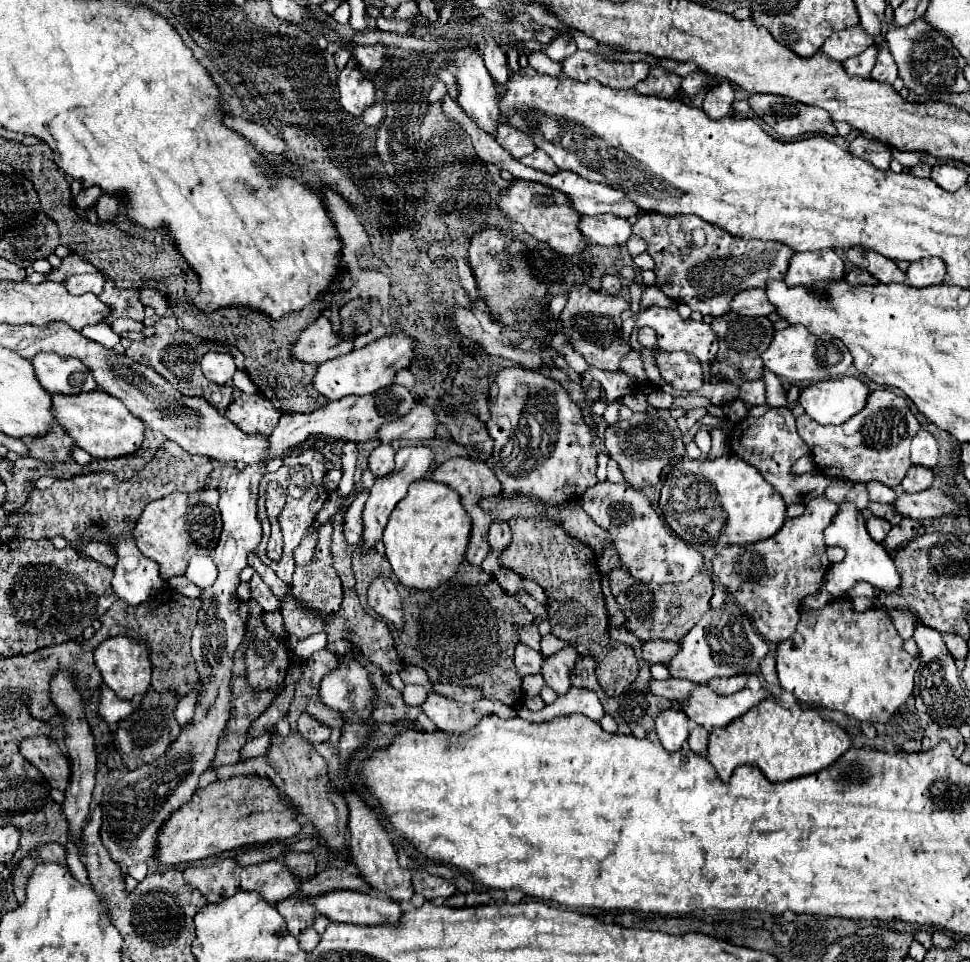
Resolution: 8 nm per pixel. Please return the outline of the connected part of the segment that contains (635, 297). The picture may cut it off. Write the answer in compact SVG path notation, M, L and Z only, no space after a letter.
M631 283L631 287L629 287L629 295L631 295L631 311L633 313L639 313L639 309L641 309L641 291L643 291L645 287L641 285L641 283Z

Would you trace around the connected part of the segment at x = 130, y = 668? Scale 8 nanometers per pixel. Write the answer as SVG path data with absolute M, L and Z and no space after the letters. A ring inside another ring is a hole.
M117 635L117 637L105 639L95 649L95 665L101 671L103 683L107 687L111 687L115 691L115 695L121 699L133 699L135 695L143 695L149 689L151 653L149 653L149 645L143 639L127 637L127 635Z

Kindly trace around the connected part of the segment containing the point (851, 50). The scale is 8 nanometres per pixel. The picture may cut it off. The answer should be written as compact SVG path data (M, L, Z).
M857 25L857 27L845 29L845 31L833 33L833 35L823 43L821 51L823 51L827 57L843 63L845 59L849 59L849 57L859 55L861 51L865 51L871 43L873 43L873 39L865 33L865 29L863 29L861 25Z

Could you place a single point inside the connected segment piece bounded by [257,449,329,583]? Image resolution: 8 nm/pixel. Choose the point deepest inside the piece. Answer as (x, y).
(302, 477)

